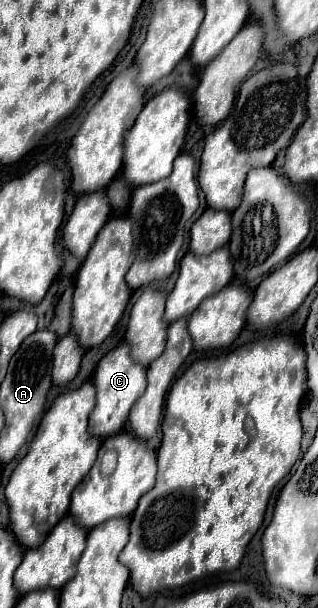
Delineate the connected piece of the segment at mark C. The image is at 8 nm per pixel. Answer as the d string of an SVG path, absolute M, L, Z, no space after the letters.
M122 343L100 359L96 373L92 377L92 383L96 387L96 409L92 411L88 433L94 433L96 437L110 437L120 433L120 429L128 419L130 407L146 389L146 367L132 361L128 345Z

